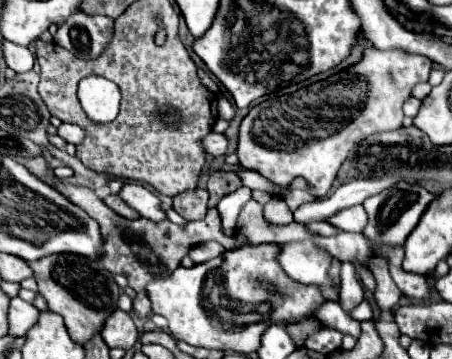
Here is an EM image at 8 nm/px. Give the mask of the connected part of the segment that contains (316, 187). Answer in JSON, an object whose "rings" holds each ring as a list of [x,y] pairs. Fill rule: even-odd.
{"rings":[[[364,47],[364,59],[338,75],[324,81],[312,83],[292,95],[270,97],[260,105],[252,107],[242,119],[238,135],[238,161],[246,169],[254,169],[264,179],[276,187],[288,187],[296,177],[306,179],[312,197],[322,199],[330,191],[340,165],[346,161],[348,151],[354,149],[362,139],[380,131],[394,131],[402,127],[402,103],[410,97],[414,83],[428,81],[432,71],[432,61],[426,57],[416,57],[400,49],[378,51],[374,47]]]}

